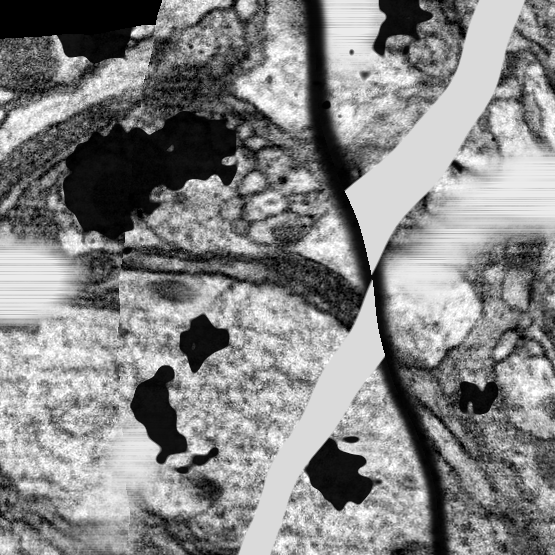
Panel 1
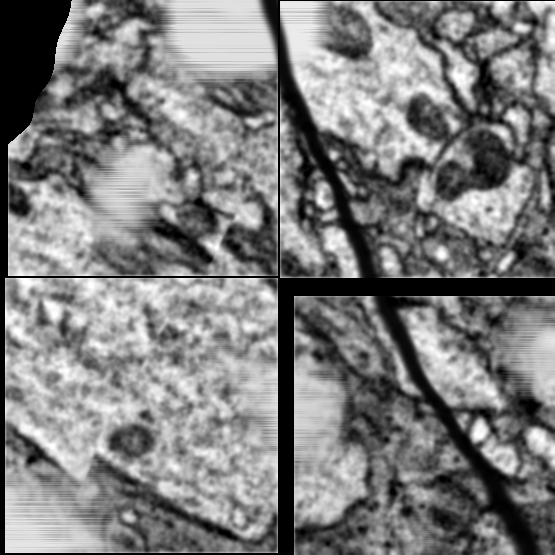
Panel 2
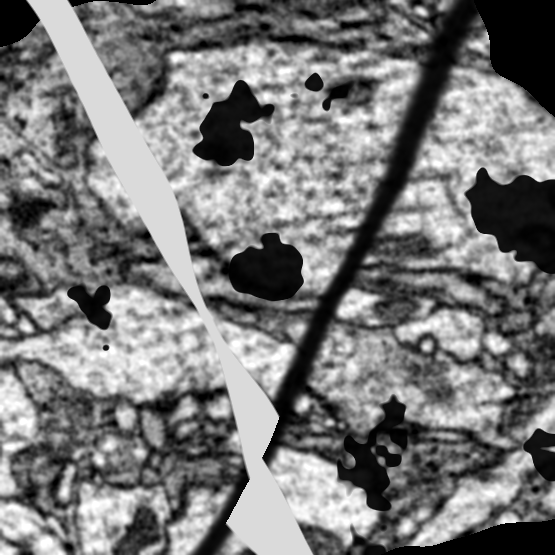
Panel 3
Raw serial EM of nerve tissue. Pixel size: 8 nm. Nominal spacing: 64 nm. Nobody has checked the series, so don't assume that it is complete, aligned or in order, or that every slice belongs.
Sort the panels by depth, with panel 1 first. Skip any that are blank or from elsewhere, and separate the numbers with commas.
1, 3, 2

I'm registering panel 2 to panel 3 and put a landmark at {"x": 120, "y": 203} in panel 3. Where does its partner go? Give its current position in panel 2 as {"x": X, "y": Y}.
{"x": 362, "y": 464}

